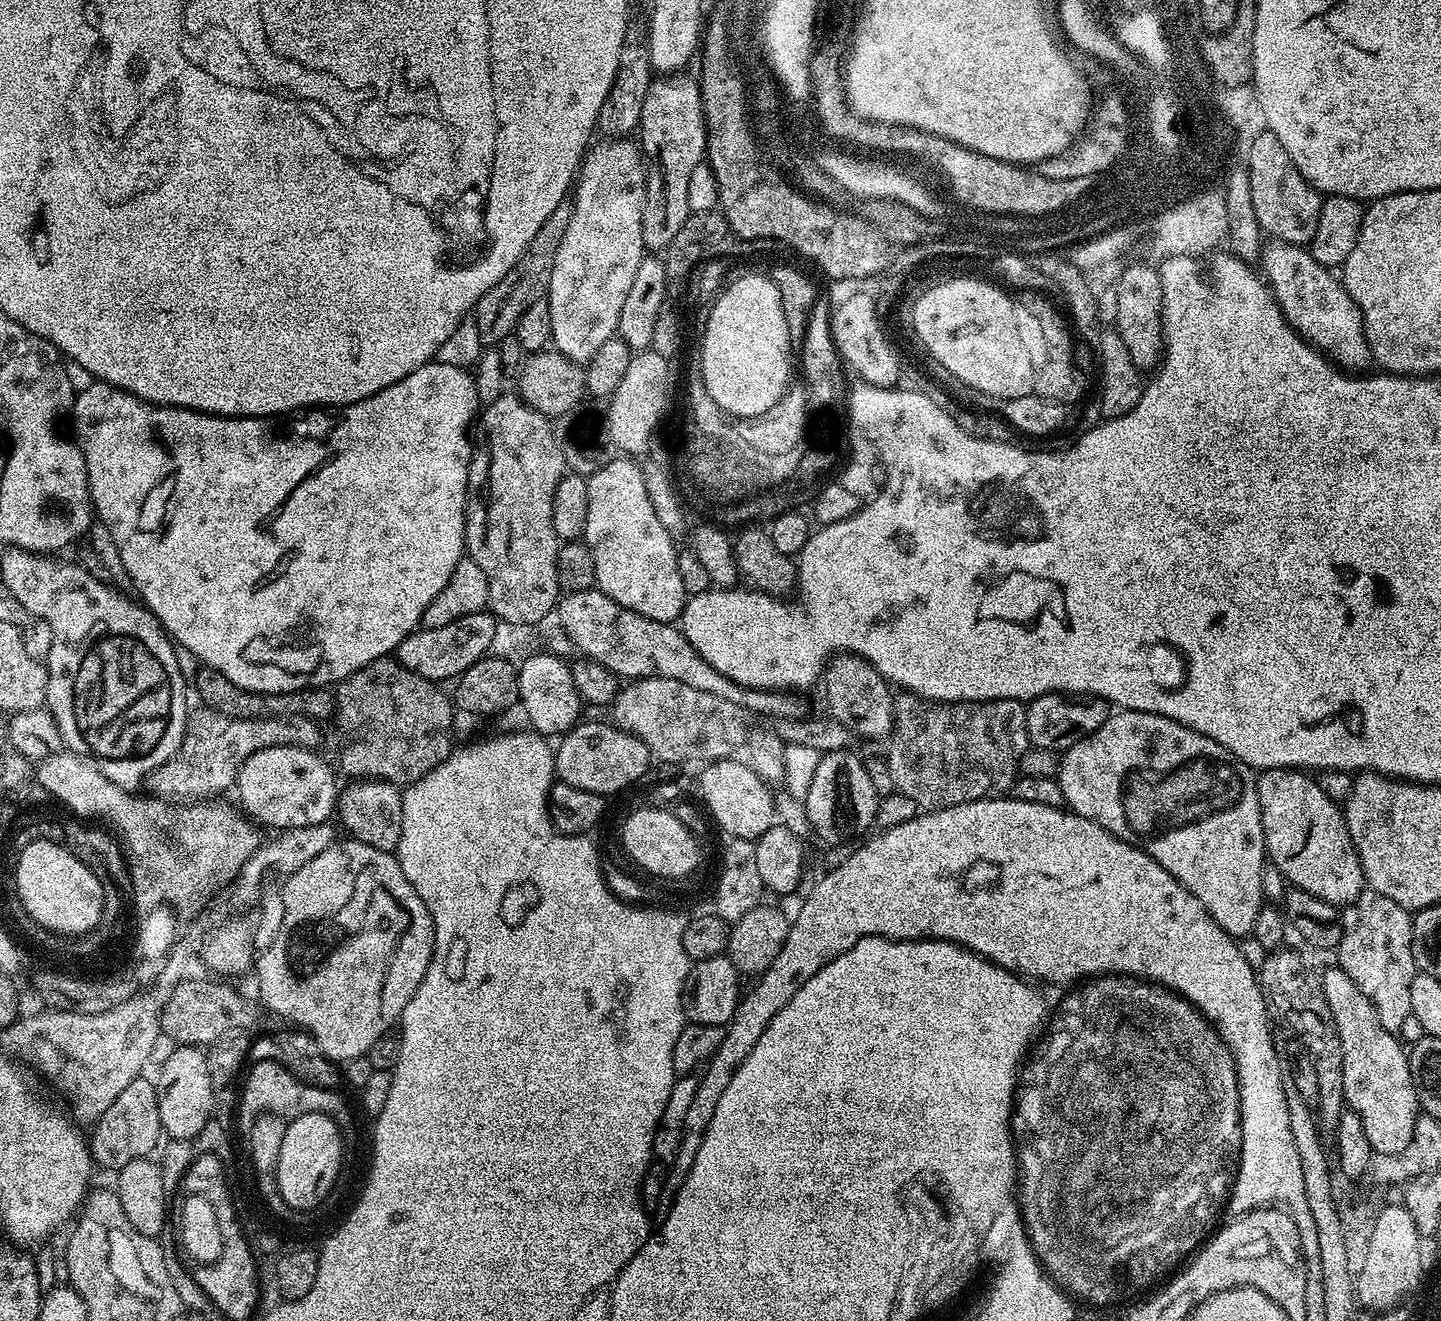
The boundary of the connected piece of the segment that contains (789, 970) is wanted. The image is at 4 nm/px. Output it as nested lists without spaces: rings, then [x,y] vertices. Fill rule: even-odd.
[[[1015,798],[975,800],[943,808],[937,812],[924,812],[916,815],[910,822],[902,822],[902,826],[883,829],[876,835],[880,836],[874,837],[873,840],[865,839],[863,841],[865,844],[861,848],[853,847],[850,858],[846,858],[846,862],[823,873],[825,876],[813,886],[812,893],[805,898],[796,920],[794,916],[791,921],[788,937],[778,958],[774,958],[774,962],[770,962],[770,966],[759,977],[756,983],[760,984],[754,985],[749,992],[747,989],[741,995],[740,1004],[726,1025],[726,1038],[722,1038],[722,1046],[718,1046],[718,1050],[712,1055],[699,1077],[698,1094],[694,1094],[690,1110],[686,1114],[682,1146],[678,1150],[678,1158],[668,1168],[669,1178],[685,1180],[688,1177],[690,1166],[694,1166],[694,1158],[698,1154],[698,1146],[702,1146],[702,1138],[710,1126],[710,1118],[714,1118],[714,1110],[718,1107],[718,1098],[722,1098],[722,1090],[726,1090],[726,1086],[730,1086],[730,1078],[734,1078],[736,1067],[748,1057],[754,1042],[758,1042],[758,1038],[762,1038],[762,1034],[766,1030],[766,1026],[770,1026],[774,1014],[778,1014],[778,1010],[782,1010],[782,1006],[786,1006],[786,1002],[790,1002],[790,998],[794,998],[796,991],[806,982],[810,982],[810,978],[814,978],[814,974],[818,974],[818,970],[822,970],[822,966],[826,966],[831,960],[838,958],[838,954],[850,950],[859,940],[867,936],[886,936],[889,940],[926,940],[931,938],[958,944],[961,948],[966,948],[970,952],[975,952],[977,956],[983,956],[985,960],[992,961],[999,968],[1017,973],[1024,978],[1031,978],[1033,981],[1045,980],[1048,984],[1070,984],[1068,986],[1072,986],[1077,982],[1084,982],[1097,976],[1123,974],[1131,978],[1143,978],[1145,981],[1155,982],[1183,996],[1220,1033],[1220,1037],[1227,1044],[1228,1049],[1232,1052],[1232,1057],[1236,1060],[1236,1077],[1240,1079],[1240,1129],[1242,1130],[1240,1168],[1236,1171],[1236,1183],[1232,1185],[1232,1195],[1229,1196],[1226,1205],[1227,1211],[1229,1213],[1232,1211],[1231,1215],[1238,1217],[1244,1212],[1253,1212],[1261,1206],[1282,1206],[1283,1211],[1291,1216],[1294,1226],[1298,1230],[1300,1246],[1308,1244],[1306,1232],[1302,1238],[1302,1228],[1306,1222],[1302,1204],[1307,1204],[1302,1161],[1298,1156],[1294,1136],[1290,1130],[1289,1111],[1286,1106],[1286,1097],[1282,1092],[1282,1081],[1279,1074],[1282,1061],[1276,1057],[1276,1044],[1272,1041],[1272,1028],[1268,1025],[1268,1019],[1270,1019],[1268,1003],[1264,1000],[1264,995],[1260,993],[1257,969],[1244,957],[1243,950],[1236,945],[1239,943],[1233,937],[1228,936],[1226,930],[1222,930],[1218,926],[1218,922],[1214,922],[1214,918],[1206,910],[1206,906],[1202,906],[1202,902],[1198,902],[1198,898],[1194,898],[1194,894],[1190,894],[1190,890],[1186,890],[1186,886],[1182,886],[1170,873],[1162,870],[1162,866],[1158,862],[1154,862],[1154,858],[1150,858],[1150,854],[1146,854],[1141,848],[1135,848],[1125,840],[1118,839],[1102,826],[1076,815],[1075,812],[1069,812],[1064,808],[1038,806],[1034,802],[1022,802]]]

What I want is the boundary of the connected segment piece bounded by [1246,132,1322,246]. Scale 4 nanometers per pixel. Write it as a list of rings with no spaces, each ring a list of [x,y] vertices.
[[[1266,132],[1255,139],[1246,159],[1249,162],[1250,198],[1254,198],[1254,204],[1266,204],[1266,220],[1282,220],[1282,234],[1284,239],[1290,238],[1291,244],[1311,245],[1314,230],[1318,230],[1322,196],[1306,182],[1306,178],[1302,178],[1290,154],[1286,154],[1286,146],[1282,146],[1272,132]]]

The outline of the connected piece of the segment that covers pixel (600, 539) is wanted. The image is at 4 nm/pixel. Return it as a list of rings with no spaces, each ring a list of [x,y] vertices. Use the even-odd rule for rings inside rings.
[[[631,458],[622,460],[609,459],[594,475],[587,477],[588,482],[588,513],[583,539],[589,550],[594,554],[596,567],[596,587],[614,598],[620,606],[634,610],[646,618],[654,618],[658,622],[671,624],[679,621],[684,615],[686,593],[683,588],[683,578],[678,570],[678,548],[675,548],[674,538],[659,522],[646,485],[640,473],[638,464]]]

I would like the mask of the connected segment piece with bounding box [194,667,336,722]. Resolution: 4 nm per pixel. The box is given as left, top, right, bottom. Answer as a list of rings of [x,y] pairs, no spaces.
[[[213,668],[199,669],[194,681],[194,692],[200,695],[199,703],[203,707],[213,708],[218,714],[226,714],[230,718],[257,720],[263,716],[305,716],[325,722],[331,721],[336,715],[336,698],[327,687],[303,688],[297,692],[248,692],[242,686],[234,686],[226,674]]]

